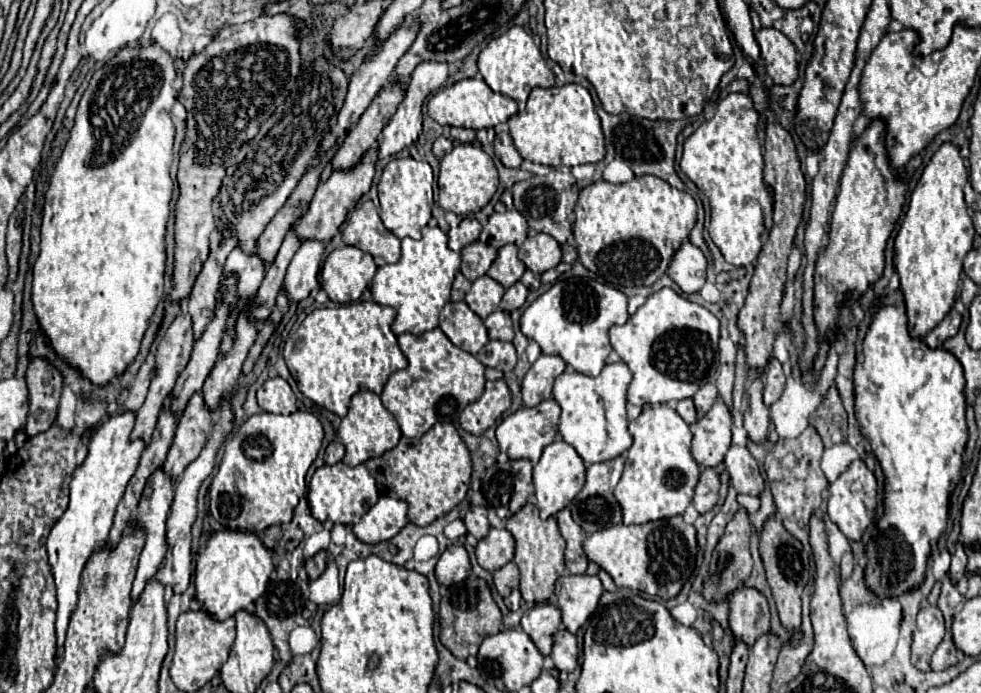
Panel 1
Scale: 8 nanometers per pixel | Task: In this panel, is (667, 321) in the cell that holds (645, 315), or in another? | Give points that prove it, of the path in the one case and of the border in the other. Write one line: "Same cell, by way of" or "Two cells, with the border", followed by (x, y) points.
Same cell, by way of (656, 319)

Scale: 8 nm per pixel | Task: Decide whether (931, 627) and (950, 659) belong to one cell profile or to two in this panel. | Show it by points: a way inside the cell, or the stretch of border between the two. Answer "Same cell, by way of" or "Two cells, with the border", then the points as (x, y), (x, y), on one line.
Two cells, with the border (931, 671), (932, 656), (934, 655), (936, 648), (938, 648), (938, 646), (942, 643), (942, 640), (945, 638), (946, 632)

